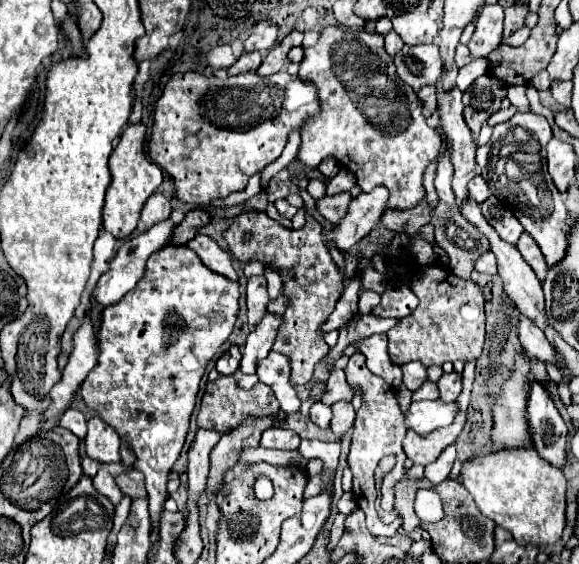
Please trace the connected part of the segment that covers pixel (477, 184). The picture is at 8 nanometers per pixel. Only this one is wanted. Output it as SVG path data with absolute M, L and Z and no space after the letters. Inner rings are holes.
M476 176L474 180L470 180L468 188L470 188L470 198L476 200L478 204L482 204L490 196L490 188L482 176Z

